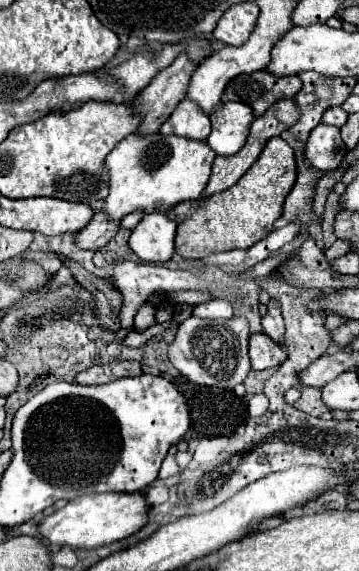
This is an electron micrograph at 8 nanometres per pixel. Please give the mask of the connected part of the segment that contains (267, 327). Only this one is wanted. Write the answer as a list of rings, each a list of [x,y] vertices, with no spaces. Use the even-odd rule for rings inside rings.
[[[270,300],[268,314],[262,318],[262,332],[266,336],[270,336],[278,346],[284,346],[284,332],[286,332],[286,328],[284,328],[278,304],[274,300]]]

